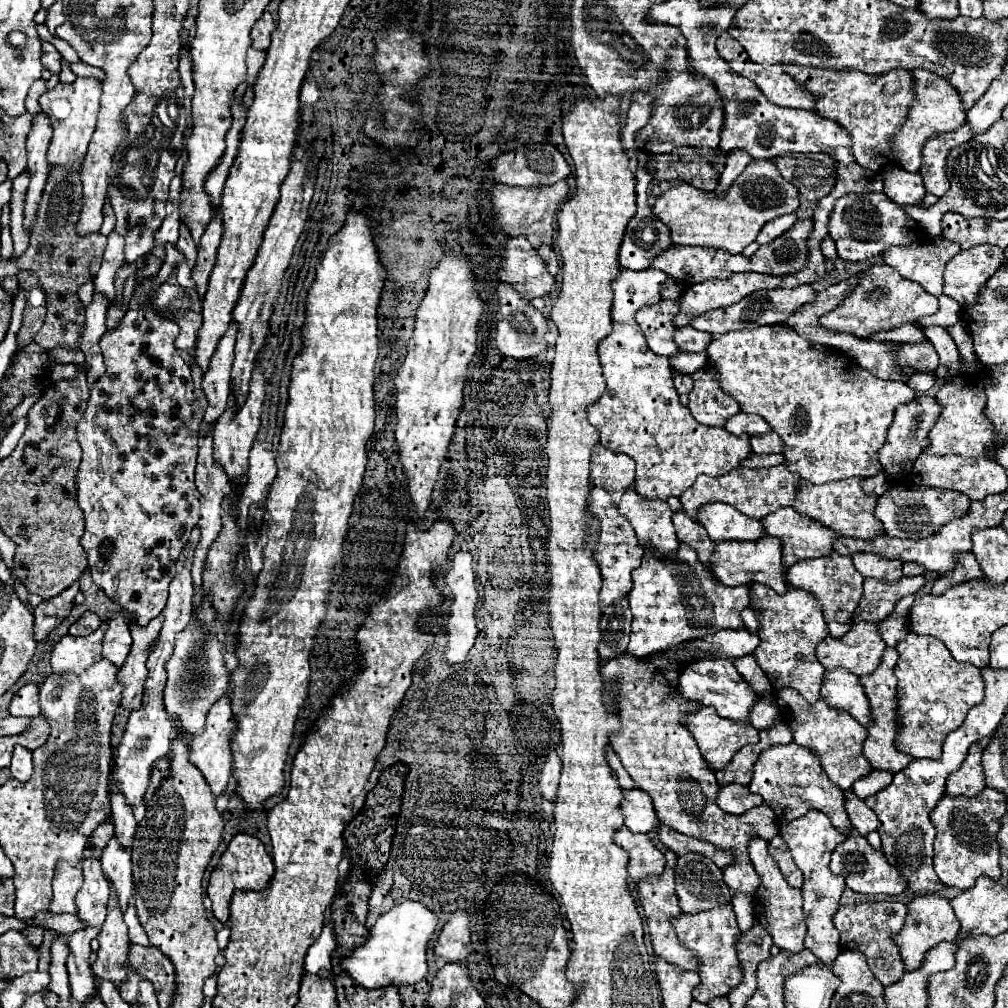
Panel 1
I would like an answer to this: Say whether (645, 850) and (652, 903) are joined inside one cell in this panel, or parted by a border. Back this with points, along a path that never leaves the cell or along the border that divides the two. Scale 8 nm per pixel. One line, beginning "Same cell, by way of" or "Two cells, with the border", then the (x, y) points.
Two cells, with the border (634, 884), (660, 876), (663, 874), (666, 866), (666, 856), (655, 846), (648, 833)

